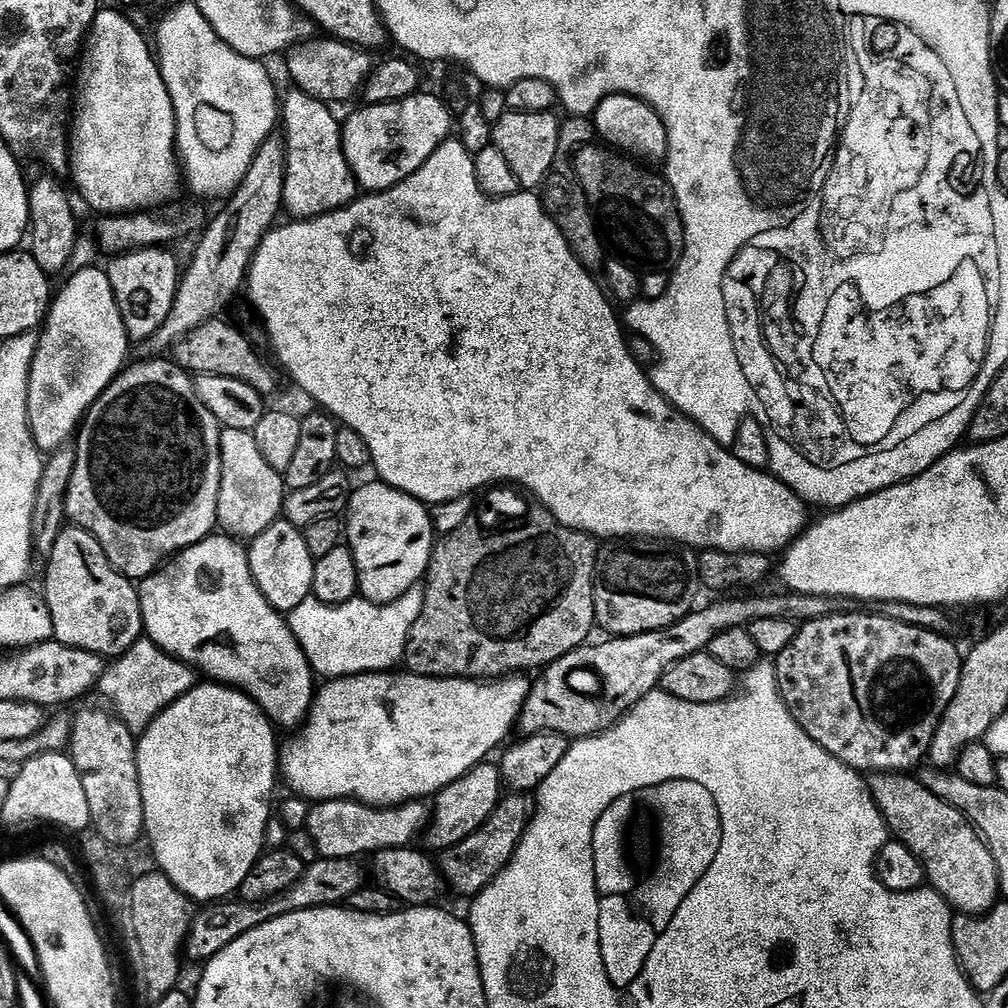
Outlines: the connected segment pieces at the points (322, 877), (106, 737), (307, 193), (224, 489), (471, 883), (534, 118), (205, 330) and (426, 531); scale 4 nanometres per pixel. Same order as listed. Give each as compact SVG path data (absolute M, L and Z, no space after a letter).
M318 858L312 864L305 867L302 878L290 886L282 894L278 894L269 900L262 900L258 904L241 902L236 898L225 898L219 902L208 902L204 908L195 913L192 917L192 928L188 931L186 941L186 956L199 962L207 962L214 954L218 954L234 938L262 926L279 916L285 916L291 912L301 912L311 908L326 908L329 906L340 906L347 901L348 897L357 892L362 886L360 870L356 866L357 861L351 860L326 860Z
M111 711L80 712L72 720L70 755L82 778L86 802L90 802L91 827L99 836L106 838L106 842L117 846L132 844L144 836L142 786L136 761L137 743L137 737Z
M292 90L282 100L282 135L288 147L286 186L283 211L293 221L313 220L353 204L358 198L358 185L344 153L342 124L323 100L299 90Z
M224 428L221 431L220 461L222 478L218 494L217 525L227 535L241 542L251 542L281 519L286 495L283 475L276 472L274 466L266 462L266 458L262 458L258 442L254 442L252 434L246 430Z
M508 794L490 814L490 818L474 834L452 848L445 848L438 856L438 872L460 896L474 898L512 860L516 848L528 829L530 800L524 794Z
M505 110L492 126L492 147L497 148L506 158L514 178L518 178L521 189L536 190L553 171L552 163L561 151L559 132L561 121L555 111L550 112L513 112Z
M224 318L206 320L180 340L173 341L170 356L181 370L189 374L218 374L238 378L246 382L246 386L254 386L254 390L258 390L258 394L265 398L271 397L271 392L276 388L276 378L267 362L256 353L255 346L234 325L227 324Z
M383 482L364 484L353 491L346 505L346 547L352 552L360 579L359 595L371 604L389 604L402 598L406 590L417 587L425 579L434 547L434 533L429 509L410 494Z

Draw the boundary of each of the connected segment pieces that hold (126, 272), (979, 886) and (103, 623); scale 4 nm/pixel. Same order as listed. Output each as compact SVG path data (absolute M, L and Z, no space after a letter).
M164 246L139 248L136 252L128 252L107 261L106 271L110 286L114 290L114 298L118 302L129 341L151 341L153 334L166 322L166 318L170 318L182 268L181 265L180 268L176 265L175 258L168 251Z
M877 772L867 777L866 787L872 794L872 801L876 809L888 825L889 833L919 857L923 865L927 883L939 892L949 905L960 914L987 914L996 907L1000 891L1000 876L996 872L996 863L990 850L984 844L979 832L968 823L967 816L950 806L942 798L930 794L926 786L920 784L919 779L908 777L908 774L894 772Z
M65 526L46 560L48 573L44 576L42 595L48 603L52 635L57 644L115 658L142 639L144 619L137 585L109 562L91 534L75 526Z

